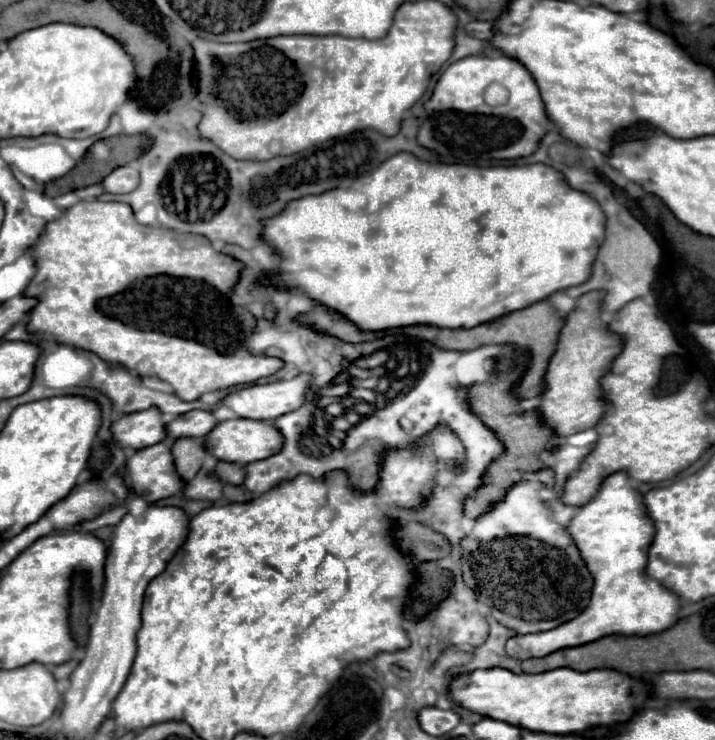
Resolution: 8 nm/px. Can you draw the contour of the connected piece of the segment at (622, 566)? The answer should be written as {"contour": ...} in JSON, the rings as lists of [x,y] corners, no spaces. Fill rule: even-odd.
{"contour":[[[624,472],[610,474],[598,488],[596,496],[578,508],[566,526],[566,532],[580,550],[586,568],[594,578],[590,602],[580,616],[564,622],[548,632],[512,636],[506,642],[506,654],[516,660],[542,658],[562,648],[582,646],[602,636],[648,636],[664,632],[676,622],[678,598],[660,588],[660,584],[644,576],[648,544],[652,542],[652,522],[648,520],[642,504],[642,496],[630,486]]]}

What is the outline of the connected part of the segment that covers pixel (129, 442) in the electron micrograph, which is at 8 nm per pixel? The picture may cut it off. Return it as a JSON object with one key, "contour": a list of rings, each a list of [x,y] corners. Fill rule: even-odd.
{"contour":[[[156,408],[126,414],[112,422],[110,434],[120,448],[148,448],[166,438],[164,422]]]}

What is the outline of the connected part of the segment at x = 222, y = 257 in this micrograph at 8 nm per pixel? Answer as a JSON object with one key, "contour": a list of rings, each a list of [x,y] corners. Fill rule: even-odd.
{"contour":[[[94,200],[94,202],[76,202],[74,206],[70,206],[60,218],[52,220],[46,224],[44,232],[40,234],[40,240],[36,240],[36,244],[32,244],[30,248],[30,256],[36,262],[36,274],[30,280],[30,284],[26,286],[26,296],[28,298],[36,298],[36,306],[28,312],[28,320],[26,320],[26,330],[30,334],[36,332],[44,332],[48,336],[54,338],[54,342],[64,344],[64,346],[72,346],[72,348],[80,348],[86,352],[94,352],[98,354],[104,362],[110,364],[120,364],[128,370],[138,370],[136,374],[140,378],[148,378],[154,376],[166,384],[170,384],[174,388],[174,394],[180,400],[198,400],[200,396],[208,394],[208,392],[218,392],[218,390],[226,390],[232,386],[240,386],[240,384],[250,384],[256,382],[258,378],[266,378],[270,374],[274,374],[276,370],[280,370],[284,366],[282,360],[278,358],[268,358],[268,356],[252,356],[246,352],[244,346],[244,336],[250,334],[256,326],[256,316],[252,316],[246,308],[242,306],[232,306],[230,304],[230,294],[232,294],[232,286],[238,280],[238,272],[242,270],[242,264],[236,262],[234,258],[226,256],[226,254],[216,254],[216,250],[212,248],[212,244],[204,238],[204,236],[190,236],[188,234],[176,234],[168,228],[148,228],[148,226],[140,226],[134,220],[132,208],[124,202],[102,202],[102,200]]]}

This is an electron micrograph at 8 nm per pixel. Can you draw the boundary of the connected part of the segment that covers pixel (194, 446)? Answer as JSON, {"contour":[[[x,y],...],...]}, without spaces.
{"contour":[[[184,438],[184,440],[176,440],[174,446],[172,446],[172,456],[174,456],[174,466],[176,466],[176,474],[184,480],[184,482],[190,482],[204,458],[206,458],[206,448],[202,442],[198,440],[192,440],[192,438]]]}

